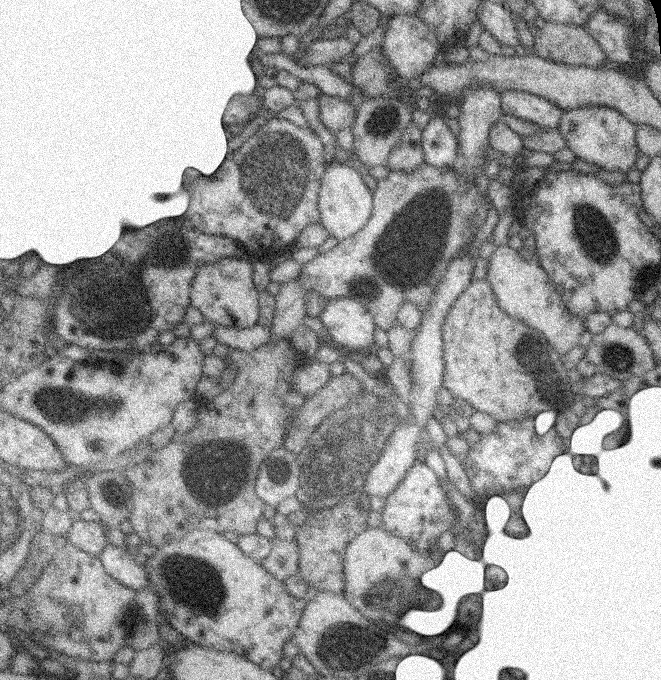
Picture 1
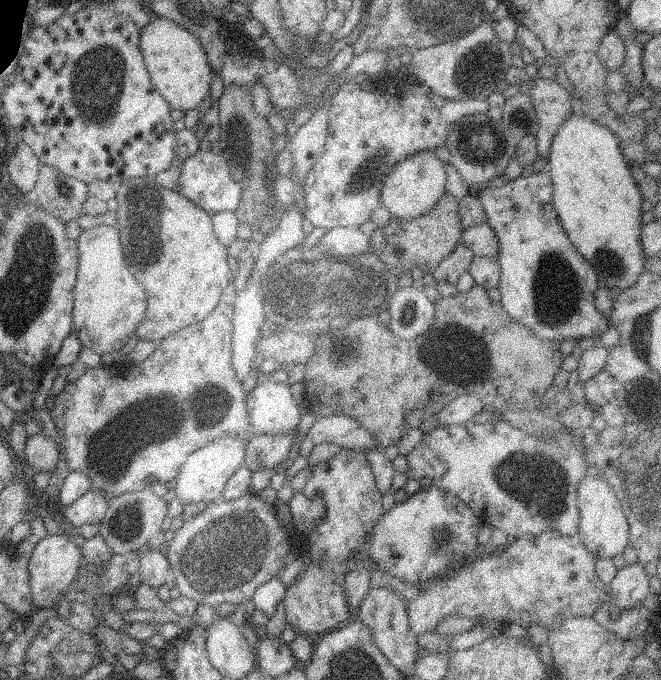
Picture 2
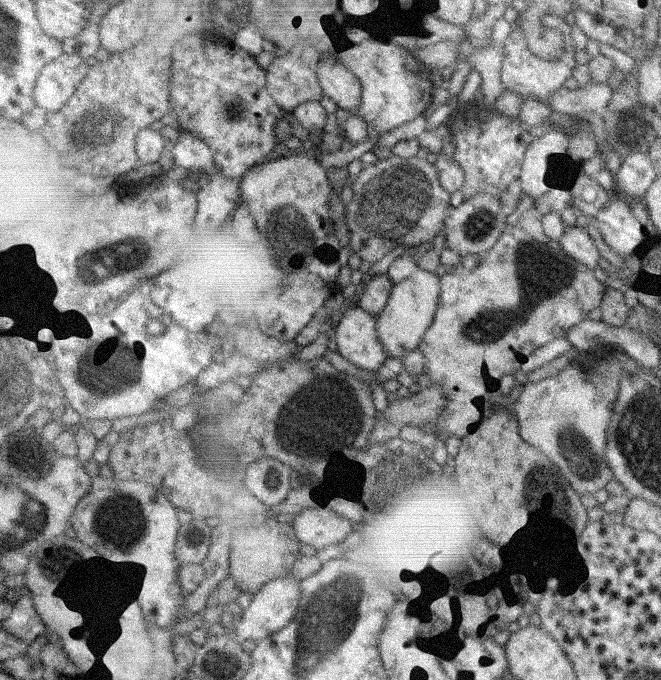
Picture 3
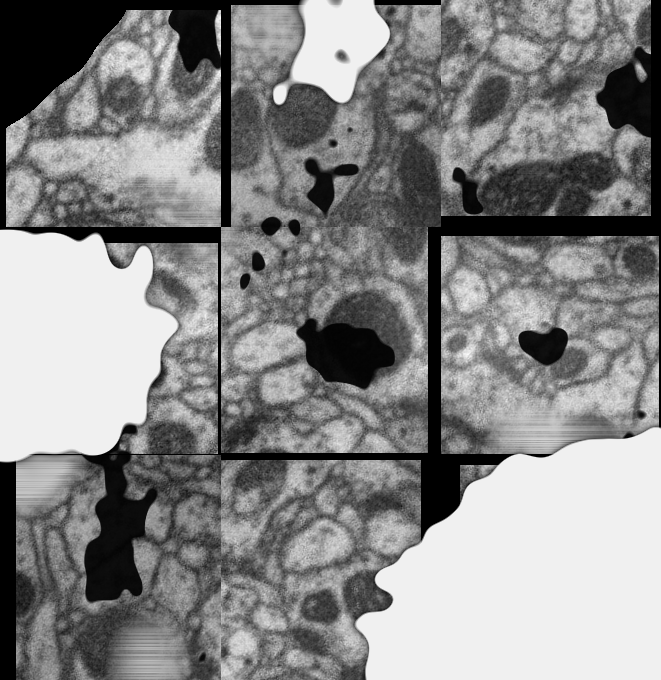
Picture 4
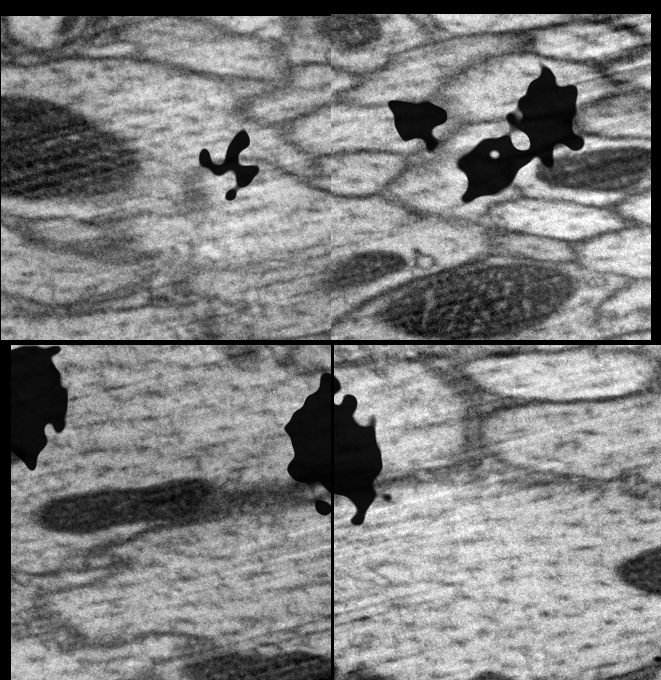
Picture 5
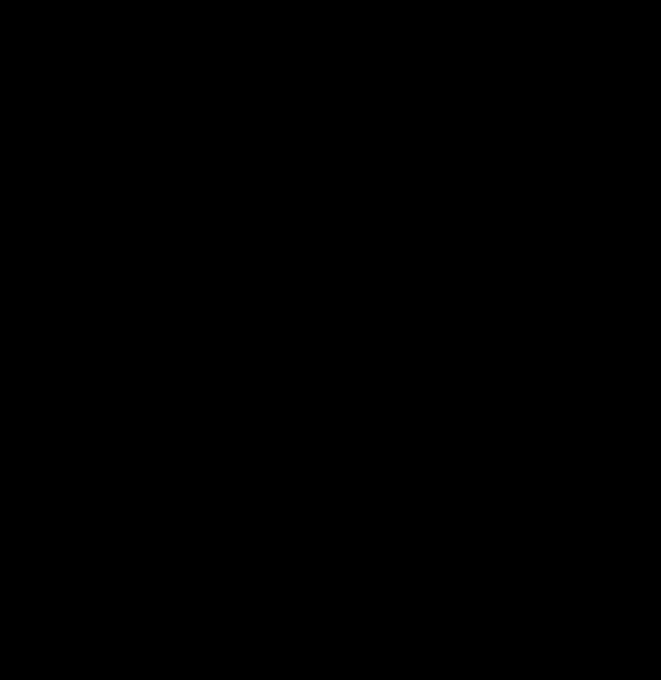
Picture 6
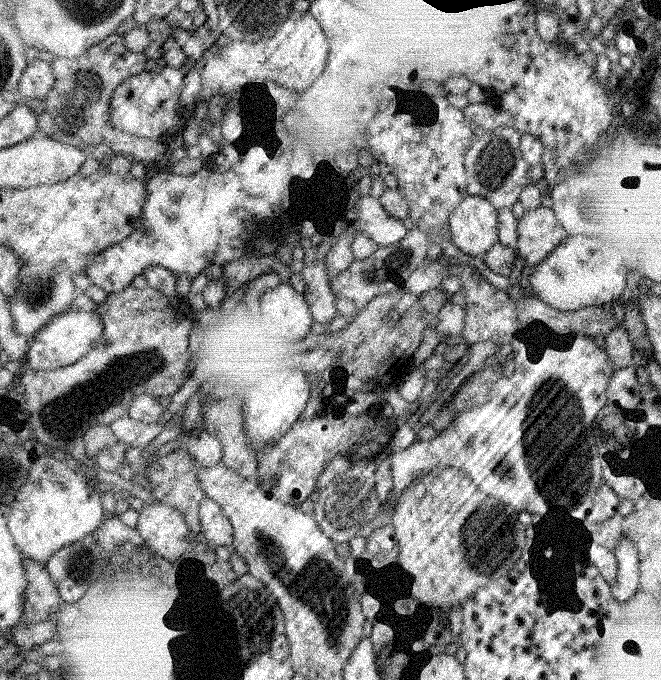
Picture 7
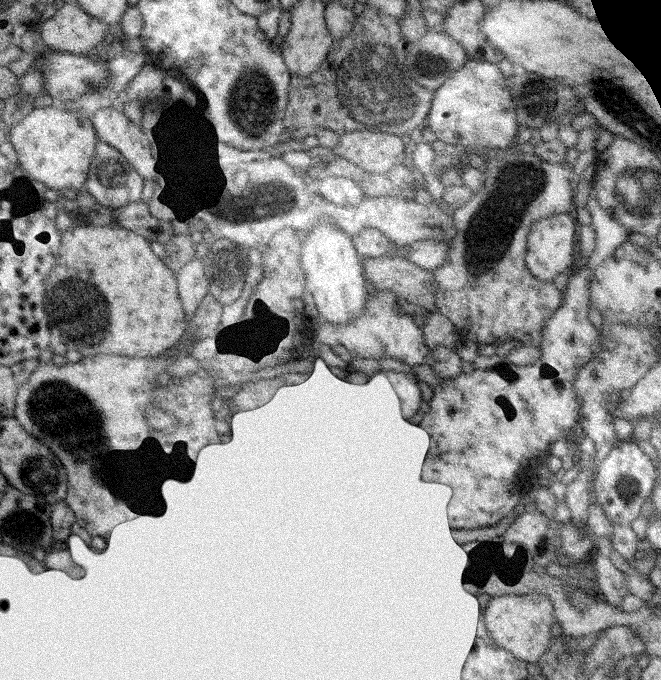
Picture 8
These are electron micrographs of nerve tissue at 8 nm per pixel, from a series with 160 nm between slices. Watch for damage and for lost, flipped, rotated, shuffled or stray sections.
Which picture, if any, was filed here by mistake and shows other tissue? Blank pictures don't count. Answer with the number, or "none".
5

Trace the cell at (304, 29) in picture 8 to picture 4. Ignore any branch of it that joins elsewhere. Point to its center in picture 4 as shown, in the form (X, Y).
(567, 262)

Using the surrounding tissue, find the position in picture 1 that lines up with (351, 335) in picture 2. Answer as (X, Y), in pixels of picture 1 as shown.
(319, 419)

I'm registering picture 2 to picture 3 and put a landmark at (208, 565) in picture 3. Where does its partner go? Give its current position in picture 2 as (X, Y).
(484, 244)

